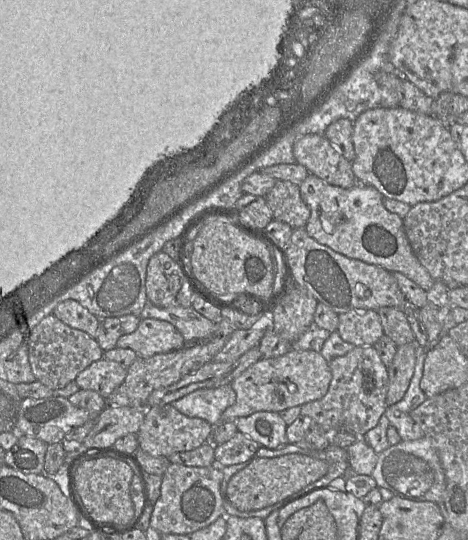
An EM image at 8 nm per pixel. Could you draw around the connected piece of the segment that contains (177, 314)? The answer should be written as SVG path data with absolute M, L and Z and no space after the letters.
M148 300L139 317L169 322L181 333L186 343L204 341L216 332L216 323L193 307L159 308Z

